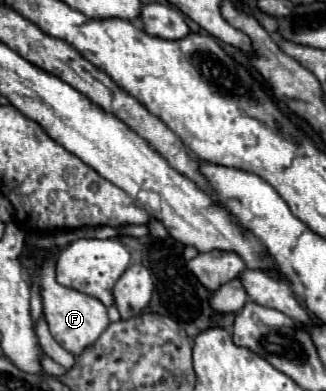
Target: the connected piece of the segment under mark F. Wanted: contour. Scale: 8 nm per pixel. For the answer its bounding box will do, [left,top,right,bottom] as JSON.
[25,259,111,357]

